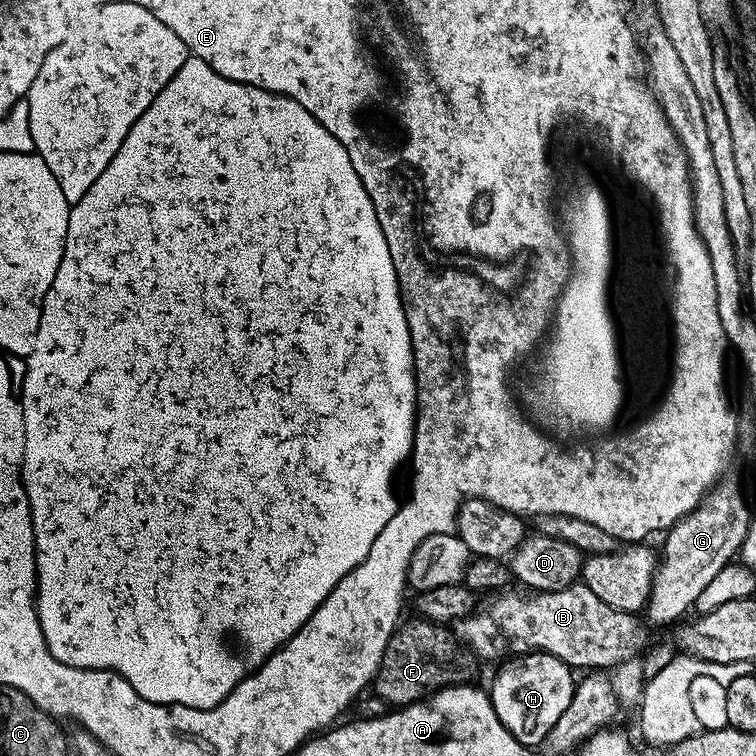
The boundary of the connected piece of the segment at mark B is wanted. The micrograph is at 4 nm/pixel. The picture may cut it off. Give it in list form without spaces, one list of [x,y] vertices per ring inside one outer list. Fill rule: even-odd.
[[[583,582],[557,592],[529,591],[524,594],[528,596],[512,591],[493,595],[485,608],[483,605],[455,625],[456,639],[481,661],[500,662],[509,654],[545,652],[561,659],[573,670],[611,670],[623,660],[641,655],[637,617],[631,612],[612,609]]]

